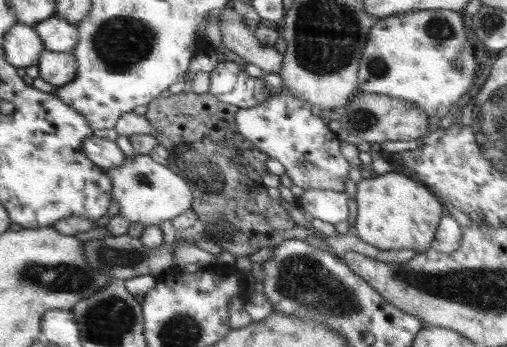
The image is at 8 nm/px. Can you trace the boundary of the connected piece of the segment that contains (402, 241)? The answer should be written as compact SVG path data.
M400 171L374 174L370 179L363 179L356 186L357 216L353 232L361 240L381 250L411 249L419 253L430 250L439 221L445 214L443 201L431 190Z

